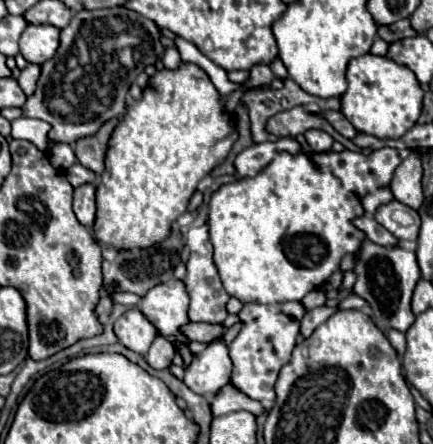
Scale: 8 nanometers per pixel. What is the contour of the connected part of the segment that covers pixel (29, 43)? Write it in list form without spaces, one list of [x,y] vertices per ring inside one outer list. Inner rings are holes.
[[[29,24],[21,34],[19,48],[29,64],[43,64],[55,56],[59,48],[59,30],[47,24]]]

